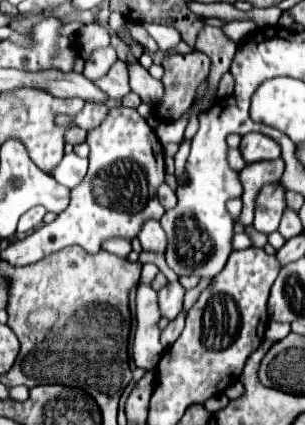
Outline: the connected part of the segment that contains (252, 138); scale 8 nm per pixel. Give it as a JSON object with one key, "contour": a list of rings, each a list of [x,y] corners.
{"contour":[[[245,134],[241,138],[239,152],[247,164],[261,160],[275,160],[281,156],[279,144],[265,134]]]}

